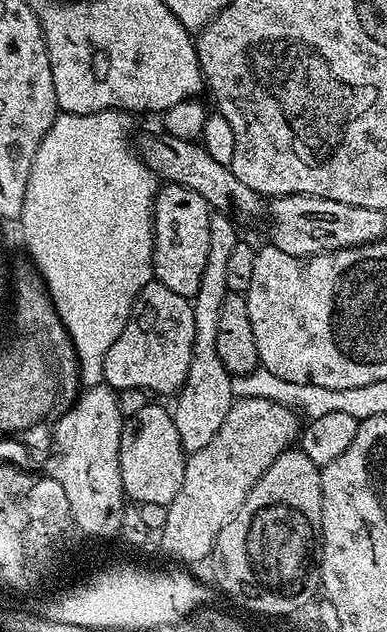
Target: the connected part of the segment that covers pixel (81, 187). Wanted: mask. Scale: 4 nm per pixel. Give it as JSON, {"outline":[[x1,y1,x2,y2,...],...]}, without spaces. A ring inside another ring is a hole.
{"outline":[[102,110,96,114,60,113,37,148,37,156,33,160,33,168,29,176,29,184,25,192,25,204,21,215,23,238,27,241,28,252,31,253,28,254,30,261,34,262,36,270,43,275,43,282,47,285,47,291,51,294,53,304,73,340,73,348,77,352,77,360,79,361,79,380,84,387,97,386,103,382,105,352,109,352,109,348,113,348,113,340,117,340,117,336,121,336,121,328,125,328,141,288,145,288,151,283,155,272,153,248,155,247,157,178,156,175,152,174,151,169,144,166,137,157,132,143,131,146,127,143,126,130,131,126,131,122,127,118,130,117,121,110]]}

